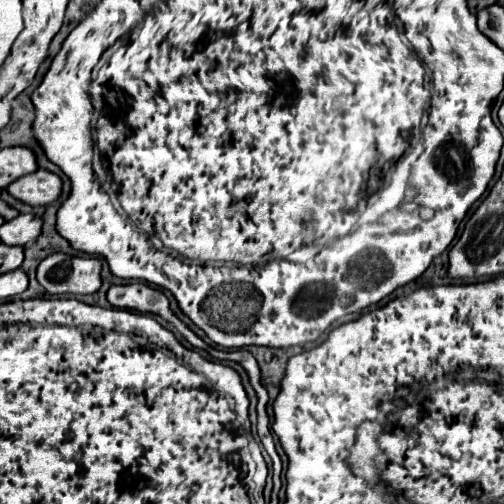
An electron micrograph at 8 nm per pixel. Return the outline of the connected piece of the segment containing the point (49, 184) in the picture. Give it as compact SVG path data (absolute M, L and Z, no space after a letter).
M38 168L36 172L14 180L6 190L28 206L46 206L60 196L62 180L56 174Z

